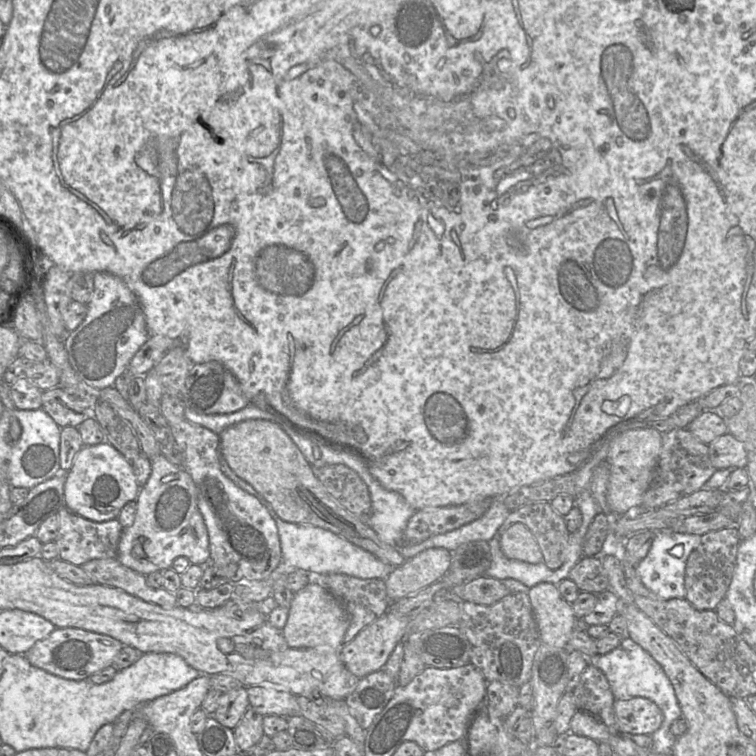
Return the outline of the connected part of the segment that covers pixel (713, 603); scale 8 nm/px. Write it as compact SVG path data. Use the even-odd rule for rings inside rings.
M736 525L701 535L700 544L690 553L685 570L685 599L693 607L698 610L715 610L718 603L725 598L735 568L740 541Z

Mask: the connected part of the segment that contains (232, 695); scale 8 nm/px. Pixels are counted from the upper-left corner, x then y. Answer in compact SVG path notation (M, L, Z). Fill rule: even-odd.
M241 687L225 692L219 698L219 705L213 716L221 725L234 729L249 707L247 689Z

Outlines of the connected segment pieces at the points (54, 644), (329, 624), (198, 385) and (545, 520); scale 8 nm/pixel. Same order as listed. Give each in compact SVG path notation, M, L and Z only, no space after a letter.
M66 627L56 628L46 638L37 641L24 655L31 665L51 674L71 680L83 680L112 666L123 646L110 636Z
M311 579L303 589L294 593L283 635L292 648L330 646L340 650L349 622L349 615L340 600Z
M217 361L192 364L186 378L182 401L186 408L205 415L234 413L250 403L238 379Z
M549 502L527 504L510 511L495 536L499 539L509 526L517 522L523 523L533 534L545 565L552 570L559 568L565 560L569 539L563 516Z

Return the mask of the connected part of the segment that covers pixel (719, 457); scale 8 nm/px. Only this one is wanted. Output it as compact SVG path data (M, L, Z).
M730 433L708 444L709 458L716 469L745 468L747 453L743 444Z

